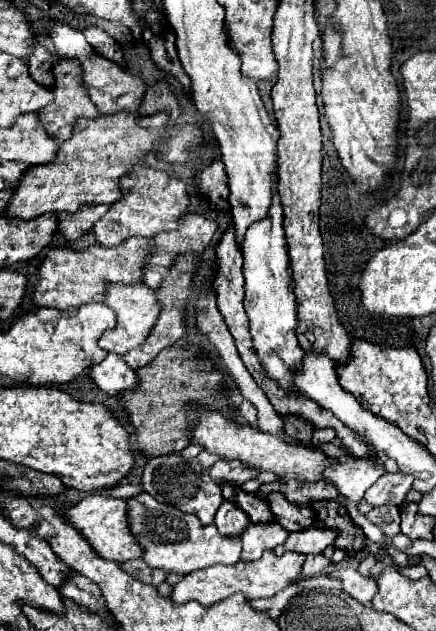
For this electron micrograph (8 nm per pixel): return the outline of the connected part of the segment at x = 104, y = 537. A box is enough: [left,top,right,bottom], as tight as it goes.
[62,493,142,561]

